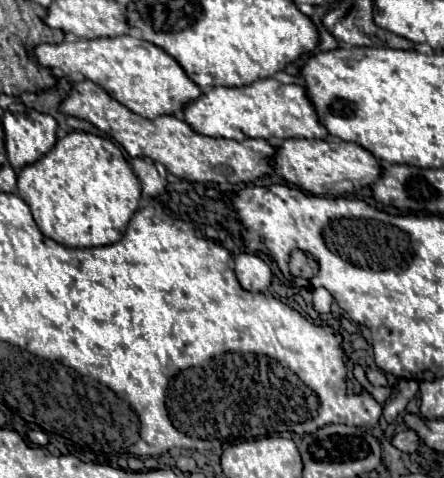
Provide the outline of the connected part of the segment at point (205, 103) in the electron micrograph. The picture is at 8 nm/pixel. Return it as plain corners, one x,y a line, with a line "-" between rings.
262,78
248,86
216,86
206,90
184,106
184,122
198,134
220,136
232,140
264,138
268,142
280,142
286,138
328,138
326,128
318,122
314,106
306,98
300,84
280,84
274,78

